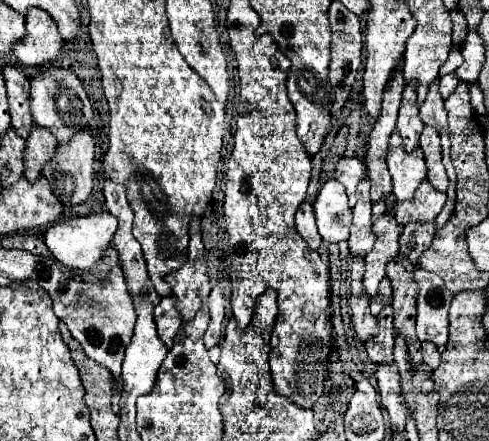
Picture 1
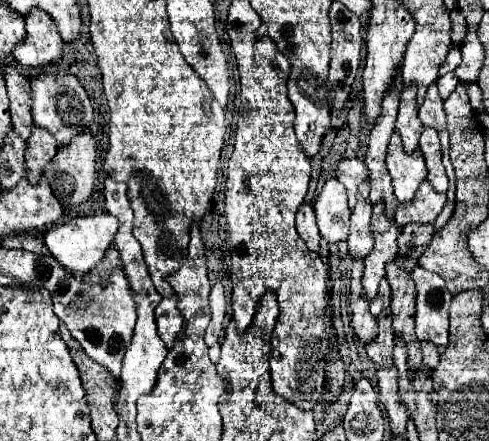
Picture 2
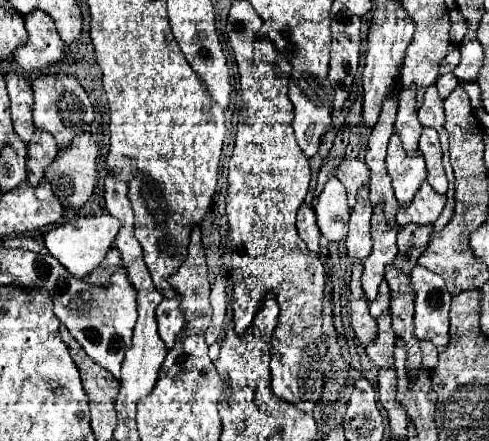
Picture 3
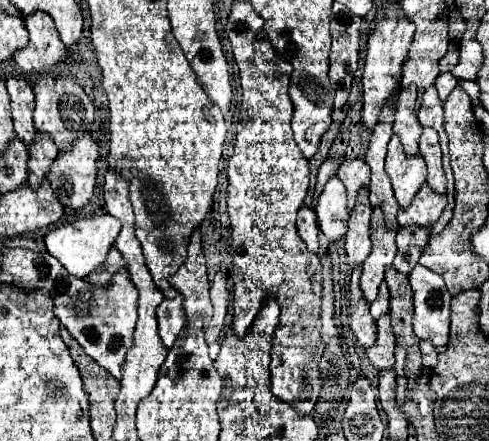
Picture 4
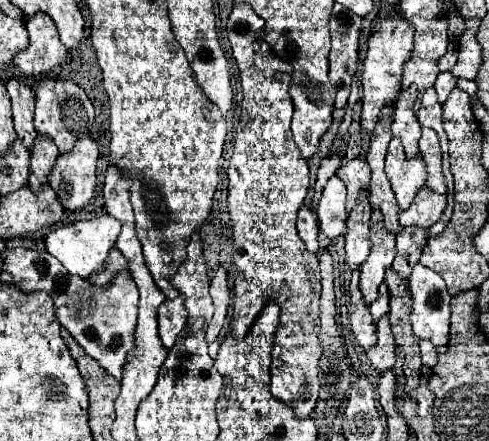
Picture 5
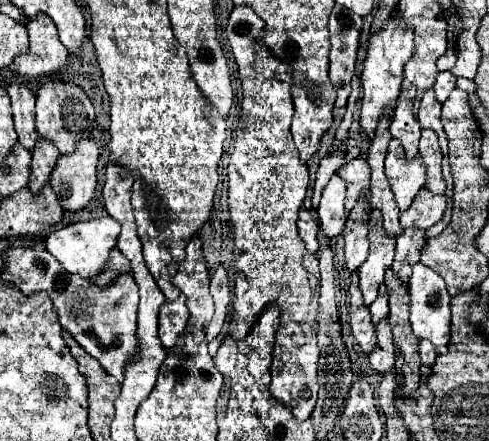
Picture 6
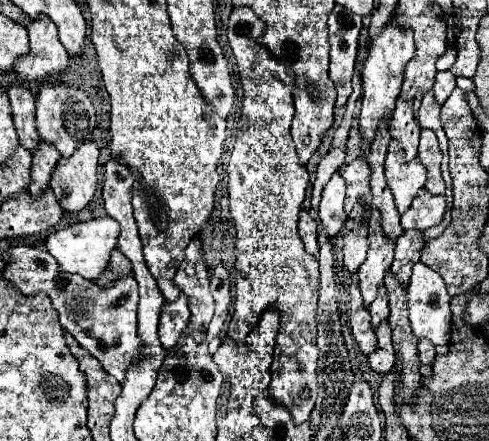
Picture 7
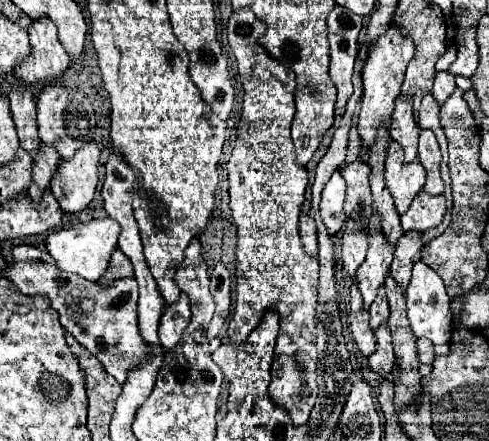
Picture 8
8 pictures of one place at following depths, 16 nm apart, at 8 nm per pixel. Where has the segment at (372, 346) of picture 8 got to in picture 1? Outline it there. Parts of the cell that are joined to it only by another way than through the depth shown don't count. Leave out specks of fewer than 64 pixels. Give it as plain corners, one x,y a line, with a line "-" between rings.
362,294
352,306
352,326
362,342
368,342
378,332
378,322
370,314
370,298

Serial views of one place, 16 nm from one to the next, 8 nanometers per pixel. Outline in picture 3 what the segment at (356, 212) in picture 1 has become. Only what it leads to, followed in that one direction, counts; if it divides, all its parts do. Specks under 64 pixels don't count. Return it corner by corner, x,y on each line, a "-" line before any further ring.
368,186
360,188
356,196
356,206
350,214
350,230
346,236
346,250
350,262
364,262
372,248
370,238
370,216
372,216
372,204
368,200

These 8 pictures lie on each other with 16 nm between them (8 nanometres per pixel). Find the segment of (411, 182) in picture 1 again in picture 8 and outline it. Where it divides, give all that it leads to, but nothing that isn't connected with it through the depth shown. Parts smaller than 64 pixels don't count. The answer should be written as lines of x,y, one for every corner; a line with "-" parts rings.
390,142
386,158
386,188
394,198
398,214
404,214
408,210
408,206
412,204
414,196
422,190
426,180
426,172
418,160
404,164
402,158
404,152
400,144

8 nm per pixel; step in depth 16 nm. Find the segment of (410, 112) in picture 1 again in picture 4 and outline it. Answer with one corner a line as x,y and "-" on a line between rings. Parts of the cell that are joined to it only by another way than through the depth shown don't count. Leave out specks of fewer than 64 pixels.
416,88
400,90
400,96
396,100
396,120
392,124
392,130
402,140
404,152
408,156
418,154
418,140
422,134
422,126
416,118
414,104
416,104

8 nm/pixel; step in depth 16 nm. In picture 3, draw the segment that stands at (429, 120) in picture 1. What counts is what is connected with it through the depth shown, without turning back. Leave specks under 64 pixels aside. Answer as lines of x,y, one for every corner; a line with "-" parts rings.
430,86
424,94
424,102
418,110
418,120
422,126
432,126
440,134
440,144
448,144
448,134
444,132
444,110
442,110
442,100
438,96
438,90

